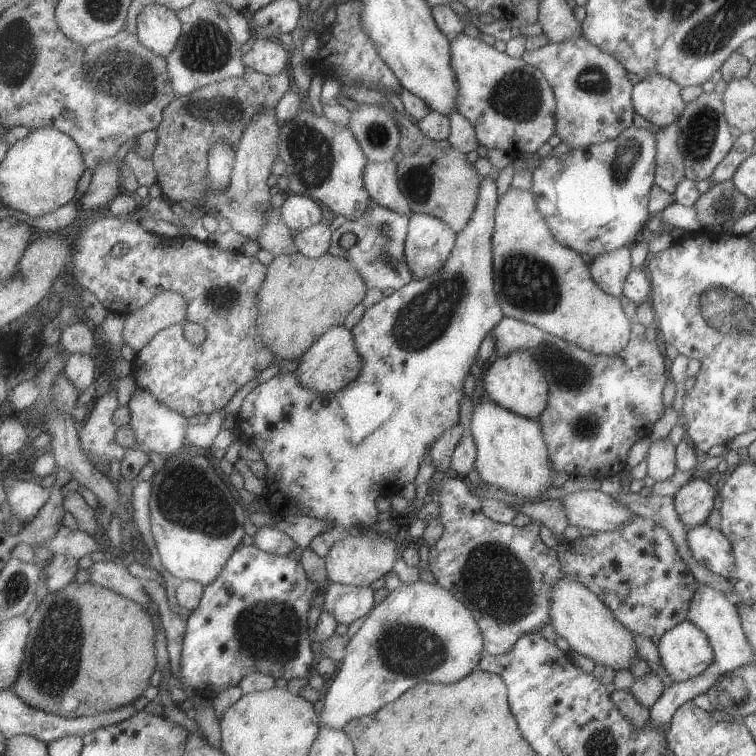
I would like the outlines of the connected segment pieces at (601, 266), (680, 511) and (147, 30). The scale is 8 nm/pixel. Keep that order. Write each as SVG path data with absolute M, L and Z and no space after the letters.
M622 246L614 252L594 256L594 261L589 265L594 282L606 294L619 299L624 296L624 284L628 274L632 272L632 267L629 246Z
M692 480L680 487L674 495L675 509L684 526L694 528L706 524L718 492L706 480Z
M150 4L140 14L140 40L164 58L178 48L184 22L177 11L161 4Z

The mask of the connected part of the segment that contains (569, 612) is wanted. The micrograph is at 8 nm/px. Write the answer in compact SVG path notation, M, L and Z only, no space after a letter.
M562 577L554 584L550 596L550 623L558 636L568 640L571 651L592 658L596 664L608 666L615 673L621 669L630 670L632 658L638 658L634 633L616 620L614 613L594 592L576 580Z

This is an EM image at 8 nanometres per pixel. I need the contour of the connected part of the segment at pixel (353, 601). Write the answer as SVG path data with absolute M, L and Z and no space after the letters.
M332 583L325 594L324 610L334 614L341 623L354 624L368 616L373 607L372 587Z

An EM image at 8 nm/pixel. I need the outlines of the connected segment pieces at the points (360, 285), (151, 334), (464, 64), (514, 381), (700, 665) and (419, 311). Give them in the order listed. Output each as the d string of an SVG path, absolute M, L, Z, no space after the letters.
M300 252L275 257L269 265L268 278L260 290L260 310L262 316L258 320L258 332L270 346L270 350L278 356L282 364L301 360L320 338L331 328L344 326L350 312L364 303L369 292L366 277L356 270L349 258L334 256L331 252L322 258L313 259Z
M168 291L157 296L145 307L129 312L125 339L137 354L166 328L186 323L189 302L181 292Z
M465 33L451 40L451 54L460 88L456 109L472 123L479 144L504 150L513 158L535 156L536 150L556 134L557 102L544 73L523 58L512 58Z
M517 349L508 356L494 358L487 367L483 384L489 401L518 416L539 420L548 406L549 384L541 366L532 358L530 352Z
M687 619L665 632L657 647L662 666L676 683L702 674L714 658L714 651L706 634Z
M496 173L481 177L478 202L476 202L474 214L470 216L470 220L464 226L464 230L461 230L456 235L454 248L448 260L446 260L444 268L440 272L432 274L432 276L422 278L422 280L412 279L406 286L395 290L390 296L383 297L380 302L377 302L372 308L366 310L362 320L352 329L354 336L356 336L358 350L360 350L360 354L363 354L364 357L364 371L360 374L360 379L354 380L343 391L320 394L316 390L306 388L298 380L295 372L289 374L282 372L272 380L260 384L256 390L253 390L246 397L242 405L241 412L237 417L238 421L243 426L245 434L252 440L251 442L256 444L261 450L262 458L267 465L265 480L268 482L268 492L266 492L264 500L271 514L273 525L278 525L285 516L284 512L280 512L280 508L276 508L276 504L272 504L272 492L286 492L288 496L292 496L298 502L306 504L306 508L310 508L308 512L293 512L291 514L322 518L323 520L328 520L333 526L332 530L328 530L326 534L316 537L311 546L319 556L325 559L340 540L350 538L350 536L370 536L372 532L376 532L376 530L370 529L374 525L374 522L378 523L378 520L372 520L372 504L374 504L376 496L382 494L382 484L386 484L390 488L394 486L394 488L403 489L408 483L414 483L419 476L420 465L423 463L424 456L428 456L431 446L435 443L435 439L440 438L448 428L452 428L452 426L459 423L460 406L464 397L464 380L470 374L472 366L476 362L482 340L488 336L488 333L492 331L492 328L503 317L502 308L498 304L494 290L494 260L492 252L492 235L495 229L496 206L498 206L498 201L499 192L497 189Z

